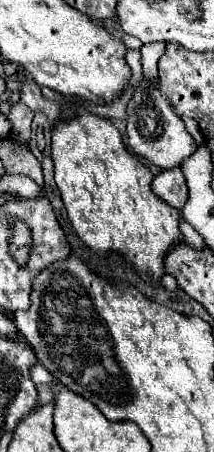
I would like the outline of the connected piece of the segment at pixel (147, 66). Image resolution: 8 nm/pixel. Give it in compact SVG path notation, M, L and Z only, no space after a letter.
M148 43L142 45L140 53L142 53L142 67L144 67L144 79L150 79L154 75L158 75L158 59L164 53L166 43Z

